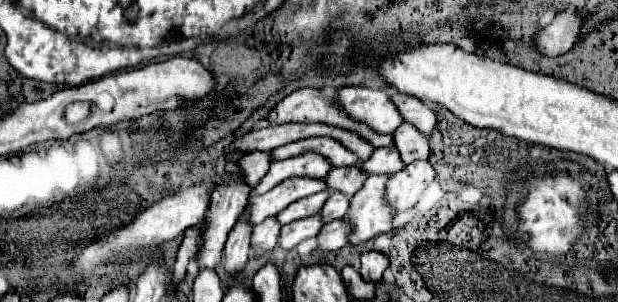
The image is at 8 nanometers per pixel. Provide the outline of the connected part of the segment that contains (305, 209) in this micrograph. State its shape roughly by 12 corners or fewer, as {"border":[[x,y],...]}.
{"border":[[329,192],[293,202],[279,212],[281,226],[315,216]]}

